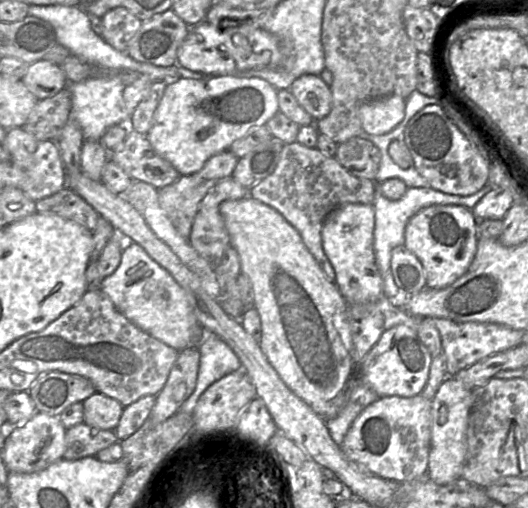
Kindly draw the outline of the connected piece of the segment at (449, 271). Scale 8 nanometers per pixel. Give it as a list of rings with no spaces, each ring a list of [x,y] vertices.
[[[431,205],[413,215],[405,227],[405,247],[421,262],[426,286],[443,289],[464,275],[477,250],[476,219],[472,210],[457,205]]]

